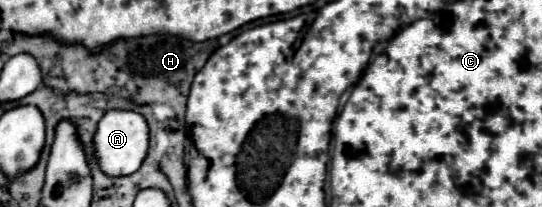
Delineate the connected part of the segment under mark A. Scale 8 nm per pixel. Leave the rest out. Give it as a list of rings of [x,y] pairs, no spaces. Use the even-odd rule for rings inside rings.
[[[107,110],[105,116],[99,120],[97,132],[93,136],[93,156],[101,172],[113,178],[127,176],[139,170],[143,158],[147,156],[147,146],[149,146],[149,126],[141,114],[129,110]]]

